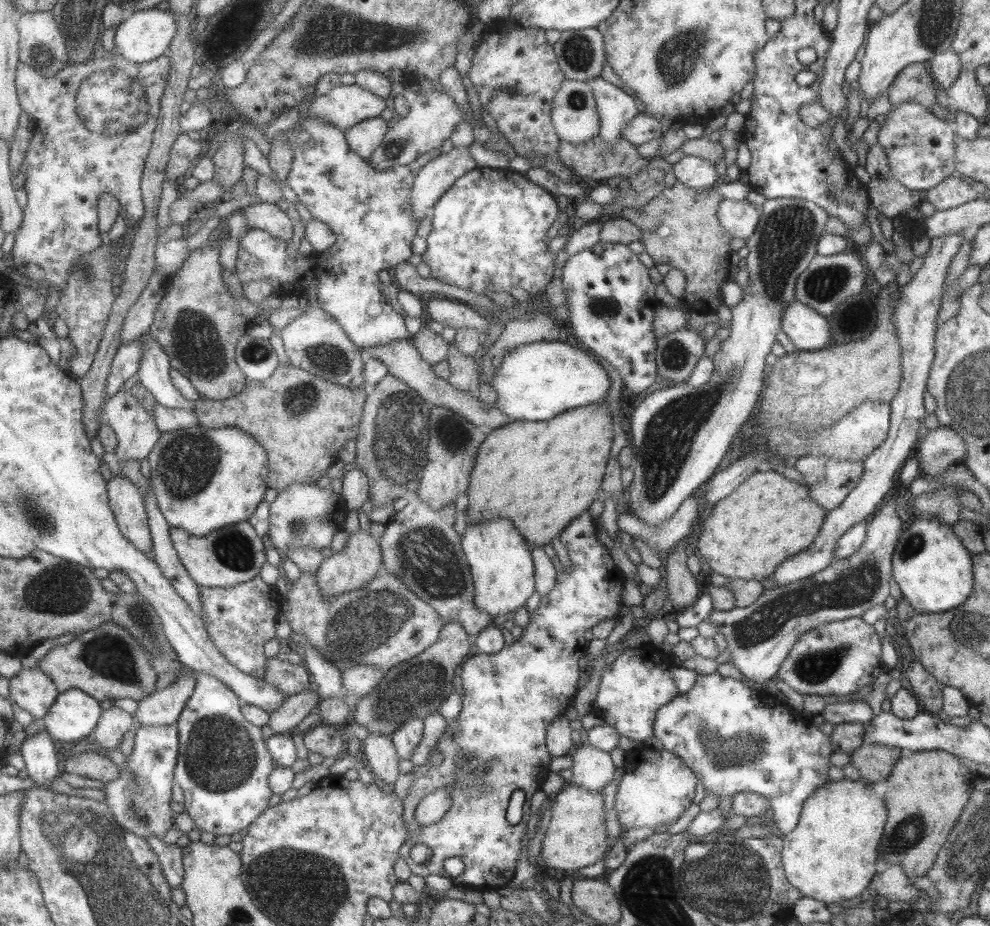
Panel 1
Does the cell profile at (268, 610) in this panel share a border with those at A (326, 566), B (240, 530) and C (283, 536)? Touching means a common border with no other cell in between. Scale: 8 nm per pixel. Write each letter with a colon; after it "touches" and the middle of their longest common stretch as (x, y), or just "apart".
A: apart
B: touches (230, 585)
C: apart

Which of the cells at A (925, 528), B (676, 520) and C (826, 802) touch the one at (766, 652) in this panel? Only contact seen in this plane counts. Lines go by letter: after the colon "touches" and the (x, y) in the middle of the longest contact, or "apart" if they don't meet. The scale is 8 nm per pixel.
A: touches (892, 551)
B: apart
C: apart

